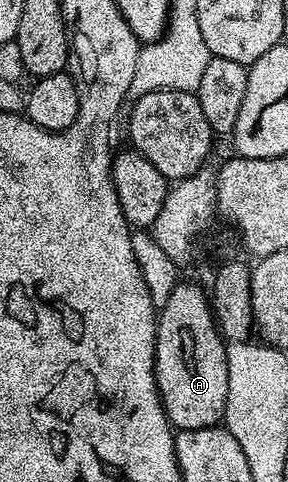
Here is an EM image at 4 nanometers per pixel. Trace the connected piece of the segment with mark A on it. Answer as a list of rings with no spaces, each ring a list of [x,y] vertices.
[[[176,282],[155,325],[155,380],[172,428],[205,429],[224,422],[229,397],[227,343],[215,321],[209,295],[195,283]]]

